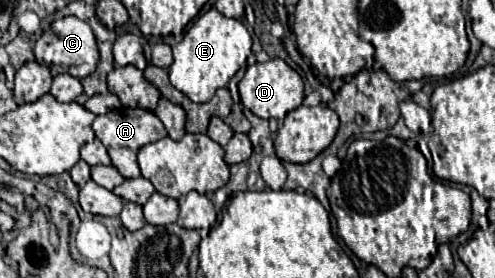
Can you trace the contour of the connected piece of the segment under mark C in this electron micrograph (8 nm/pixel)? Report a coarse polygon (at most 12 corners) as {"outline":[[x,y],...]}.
{"outline":[[54,21],[36,41],[52,75],[88,77],[100,59],[90,25]]}

